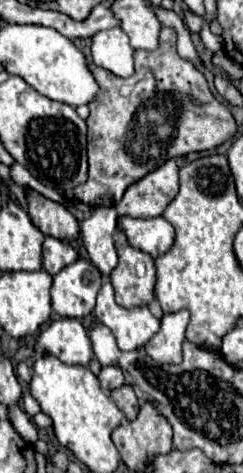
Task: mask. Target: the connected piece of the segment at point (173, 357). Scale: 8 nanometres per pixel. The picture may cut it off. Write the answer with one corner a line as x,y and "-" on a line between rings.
186,310
164,314
160,332
144,346
148,356
162,364
180,364
184,330
188,326
188,320
190,320
190,314

